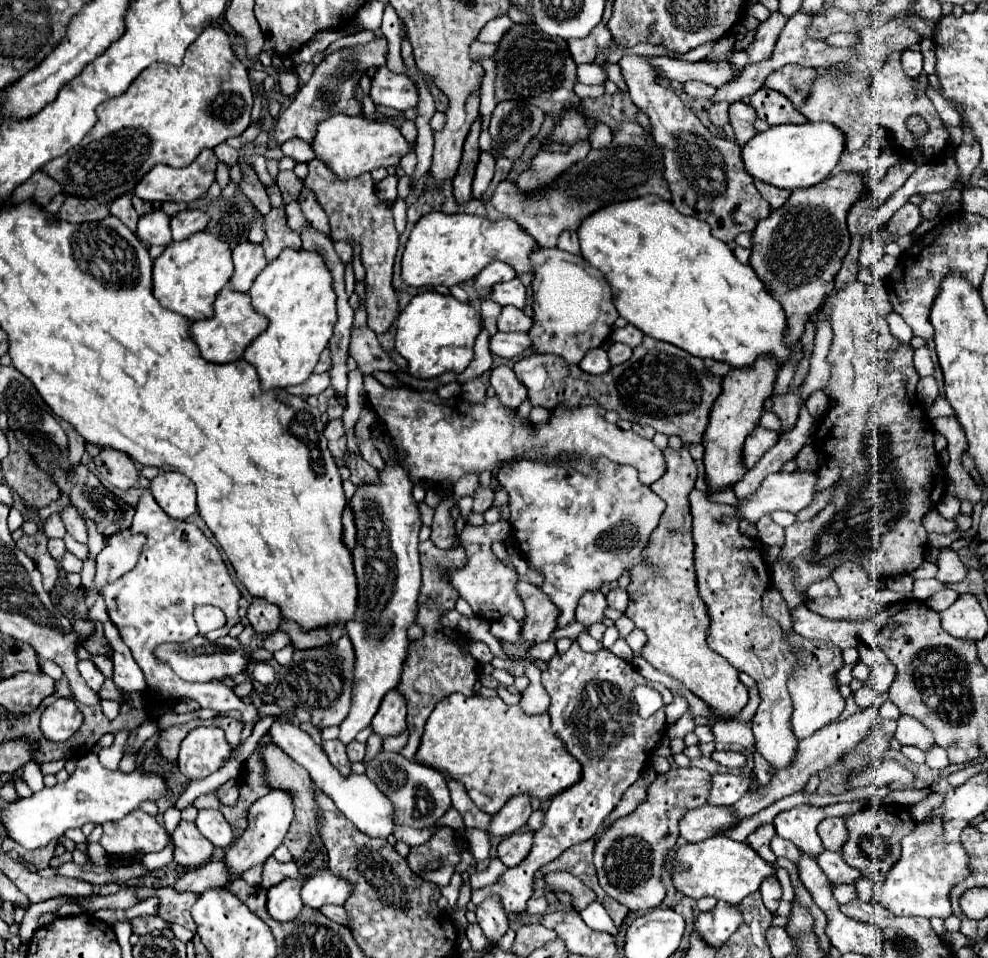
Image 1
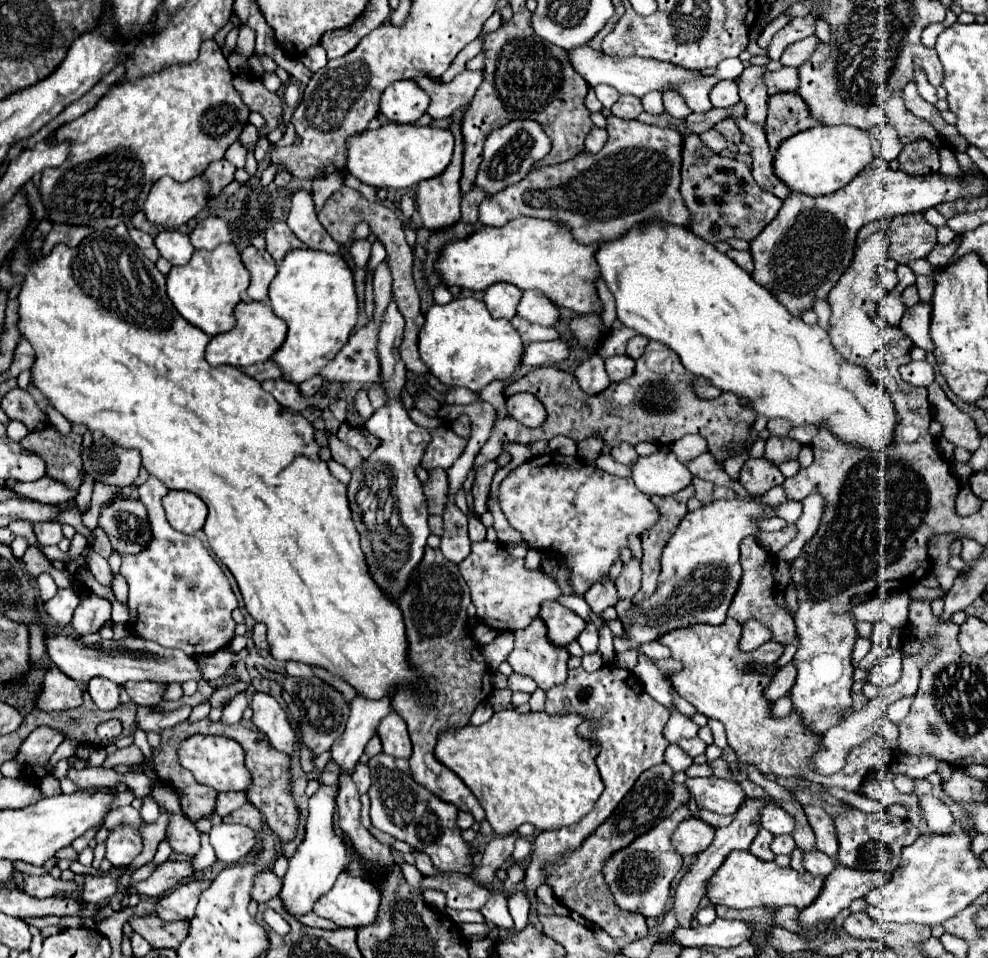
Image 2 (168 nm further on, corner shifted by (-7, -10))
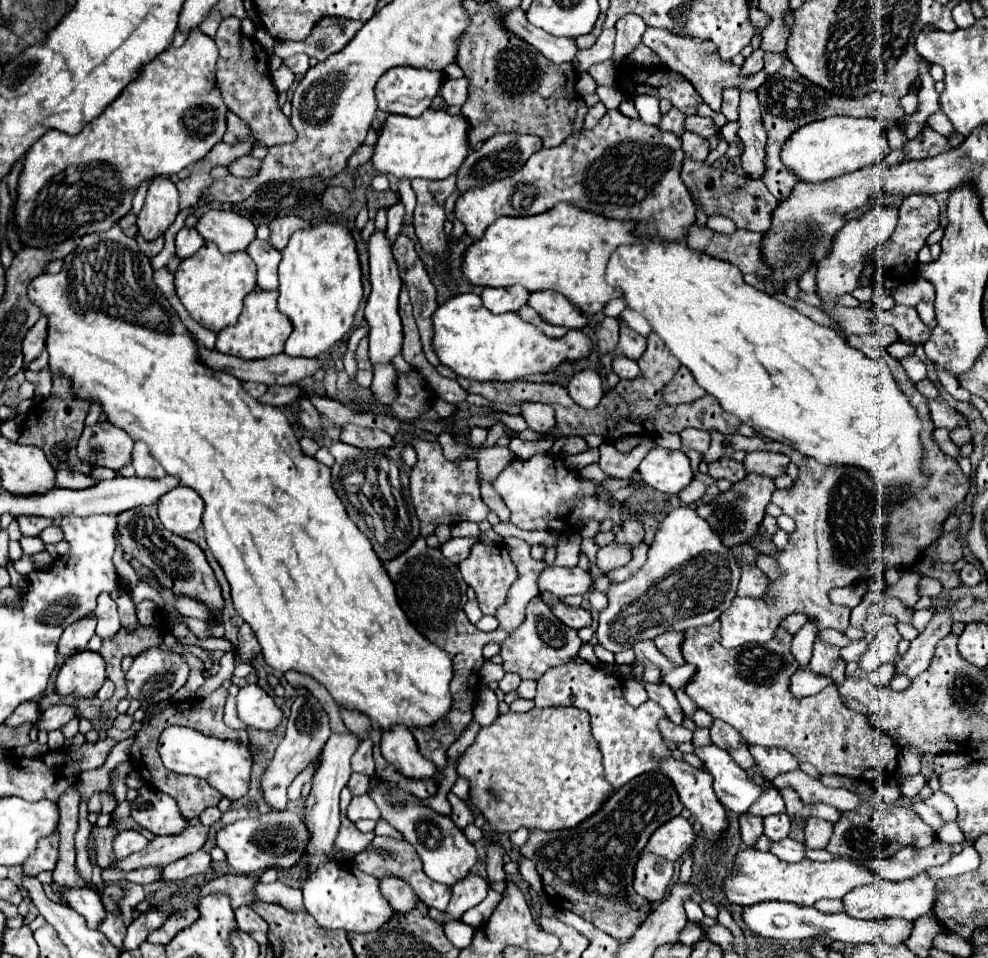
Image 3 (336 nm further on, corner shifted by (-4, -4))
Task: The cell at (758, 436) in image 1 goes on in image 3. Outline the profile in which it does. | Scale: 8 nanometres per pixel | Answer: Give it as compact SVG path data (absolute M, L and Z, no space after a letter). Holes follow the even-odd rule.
M747 474L741 482L733 484L733 488L729 488L729 492L721 492L721 494L715 496L717 508L721 506L723 510L715 510L707 518L707 522L709 522L709 526L713 526L713 530L717 530L717 534L721 534L721 542L727 548L733 548L733 546L739 546L739 544L757 540L757 548L763 554L777 552L777 548L773 546L771 540L759 538L759 524L761 524L761 520L765 516L765 506L771 502L773 490L775 490L773 480L769 480L765 476L757 476L757 474Z

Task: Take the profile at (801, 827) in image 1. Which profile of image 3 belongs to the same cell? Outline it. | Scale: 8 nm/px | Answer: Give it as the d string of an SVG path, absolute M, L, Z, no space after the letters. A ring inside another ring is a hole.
M715 744L695 746L695 756L713 776L715 794L725 808L743 814L763 794L763 790L753 784L747 774L733 762L727 750L721 750Z

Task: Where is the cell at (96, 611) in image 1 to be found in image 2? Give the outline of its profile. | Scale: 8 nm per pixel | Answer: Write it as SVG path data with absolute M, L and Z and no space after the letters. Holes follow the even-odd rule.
M114 574L112 592L114 592L114 598L116 598L120 604L126 604L126 598L128 598L128 584L126 584L126 580L124 580L120 574Z

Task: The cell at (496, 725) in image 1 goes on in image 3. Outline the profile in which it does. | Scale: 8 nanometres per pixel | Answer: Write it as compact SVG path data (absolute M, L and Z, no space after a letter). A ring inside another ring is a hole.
M579 708L499 714L493 724L479 730L475 742L461 754L457 774L469 780L473 804L499 834L519 828L569 830L597 814L613 794L613 786L605 780L599 746L591 736L589 714Z

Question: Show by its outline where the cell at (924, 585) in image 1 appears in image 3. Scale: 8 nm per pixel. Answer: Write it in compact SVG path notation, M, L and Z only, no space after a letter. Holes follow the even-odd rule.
M915 610L913 618L911 618L911 624L921 632L927 626L927 622L931 620L931 616L933 616L931 610Z

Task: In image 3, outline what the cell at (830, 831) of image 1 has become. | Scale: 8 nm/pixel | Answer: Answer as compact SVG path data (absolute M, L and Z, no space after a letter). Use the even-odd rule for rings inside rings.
M809 818L805 826L805 844L807 848L825 848L831 838L833 824L821 818Z

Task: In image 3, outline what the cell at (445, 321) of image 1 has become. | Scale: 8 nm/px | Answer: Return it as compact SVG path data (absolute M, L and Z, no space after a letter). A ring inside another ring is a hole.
M457 294L451 300L447 300L443 306L439 306L433 314L433 348L441 360L441 364L449 366L457 376L469 378L469 380L523 380L531 374L547 374L557 370L557 366L563 361L578 361L589 358L593 350L593 340L585 336L581 330L569 330L561 338L549 338L541 330L537 330L533 324L521 320L515 312L507 314L491 314L481 298L477 294Z

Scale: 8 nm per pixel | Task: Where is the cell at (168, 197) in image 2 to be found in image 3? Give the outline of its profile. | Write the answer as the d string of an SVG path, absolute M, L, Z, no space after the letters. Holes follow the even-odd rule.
M153 178L147 190L145 204L137 214L137 232L145 240L155 240L175 222L179 212L179 192L167 178Z

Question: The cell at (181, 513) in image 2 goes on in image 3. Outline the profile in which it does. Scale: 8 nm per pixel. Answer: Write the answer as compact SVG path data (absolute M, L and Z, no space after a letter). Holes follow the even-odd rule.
M177 486L159 498L159 520L179 536L195 532L201 526L203 498L187 486Z

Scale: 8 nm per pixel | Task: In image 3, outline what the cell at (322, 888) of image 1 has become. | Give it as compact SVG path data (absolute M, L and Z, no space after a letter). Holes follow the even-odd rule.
M353 860L327 862L319 866L303 884L303 902L305 910L317 920L323 930L345 930L367 934L379 930L389 918L393 918L395 910L383 898L379 890L379 878L361 872Z

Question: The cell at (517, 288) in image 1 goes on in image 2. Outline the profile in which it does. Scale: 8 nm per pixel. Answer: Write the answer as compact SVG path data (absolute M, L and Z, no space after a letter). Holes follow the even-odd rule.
M516 218L502 228L484 226L466 238L446 242L438 252L434 272L448 288L458 286L468 290L484 290L496 282L510 282L520 290L528 290L522 292L518 314L528 322L554 326L558 320L558 310L552 302L566 306L576 314L602 312L602 304L594 288L594 280L598 276L598 264L594 260L596 250L596 244L576 244L572 234L556 222Z

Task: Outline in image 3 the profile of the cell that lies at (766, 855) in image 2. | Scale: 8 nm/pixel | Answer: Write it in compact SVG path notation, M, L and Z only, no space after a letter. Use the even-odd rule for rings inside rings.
M745 812L745 814L739 816L739 824L741 824L741 838L743 838L743 842L747 846L755 846L757 838L763 834L763 818Z

